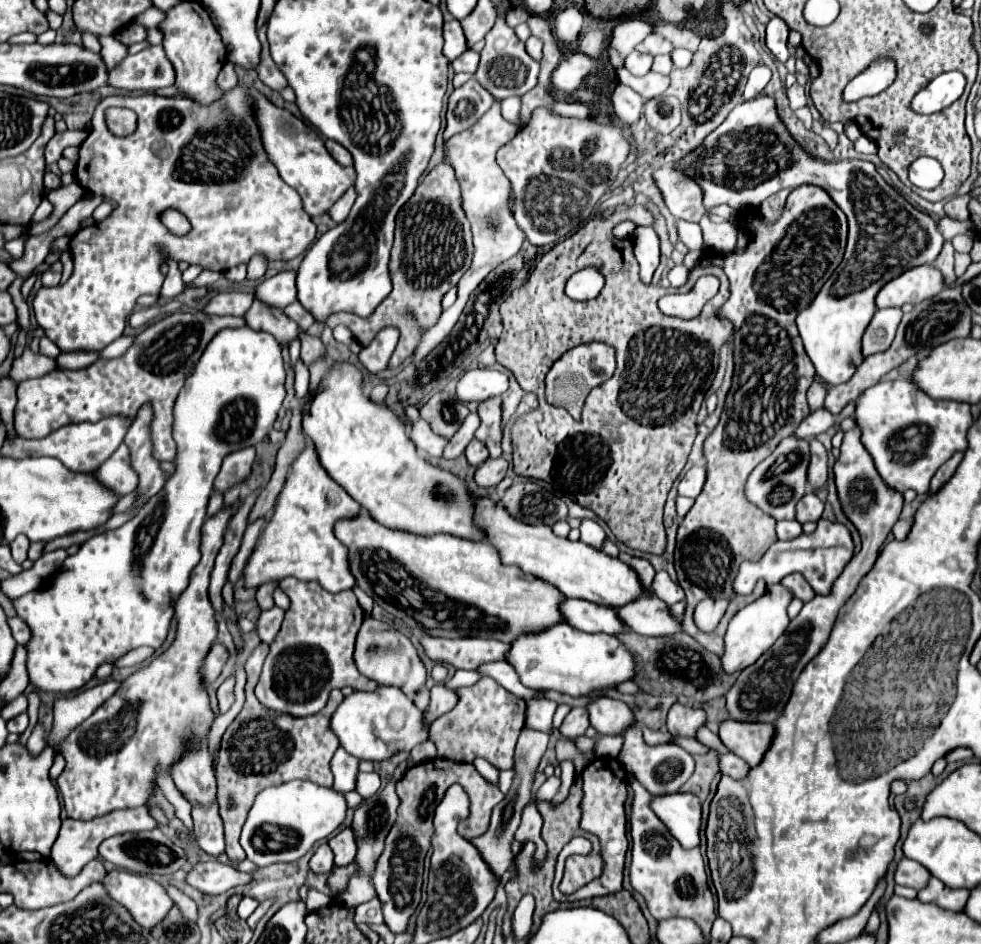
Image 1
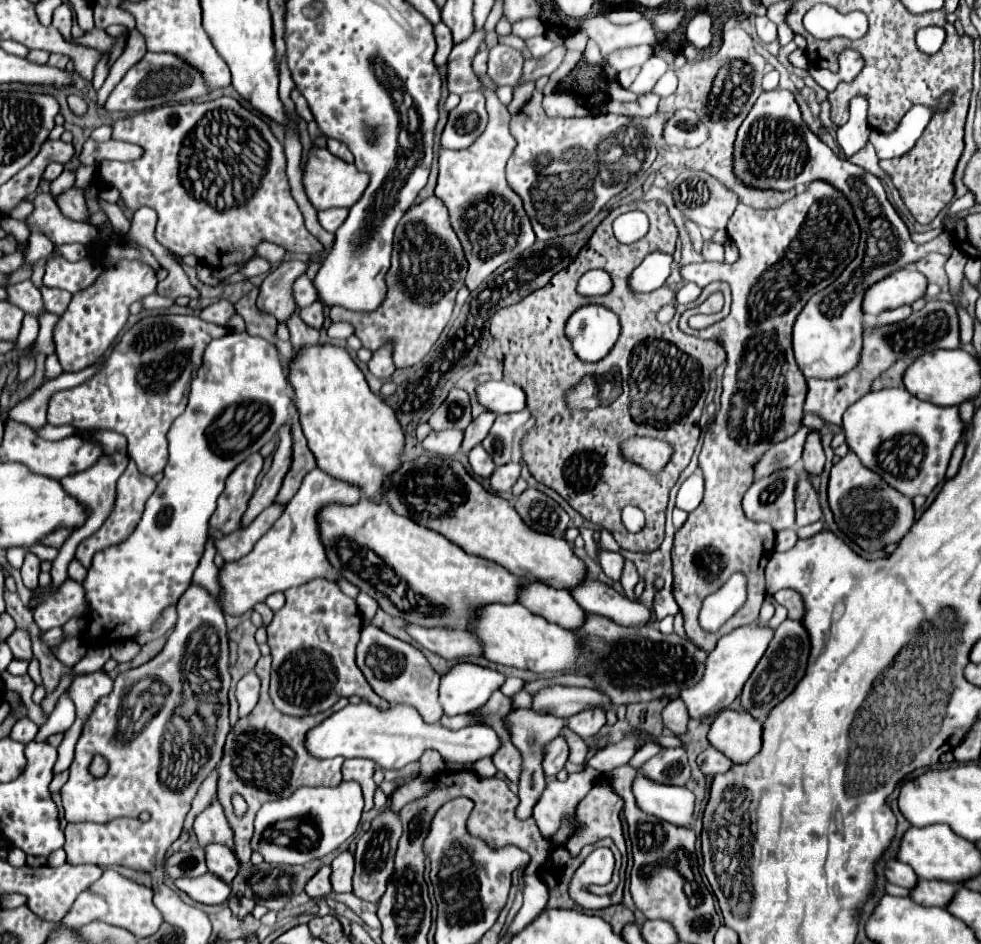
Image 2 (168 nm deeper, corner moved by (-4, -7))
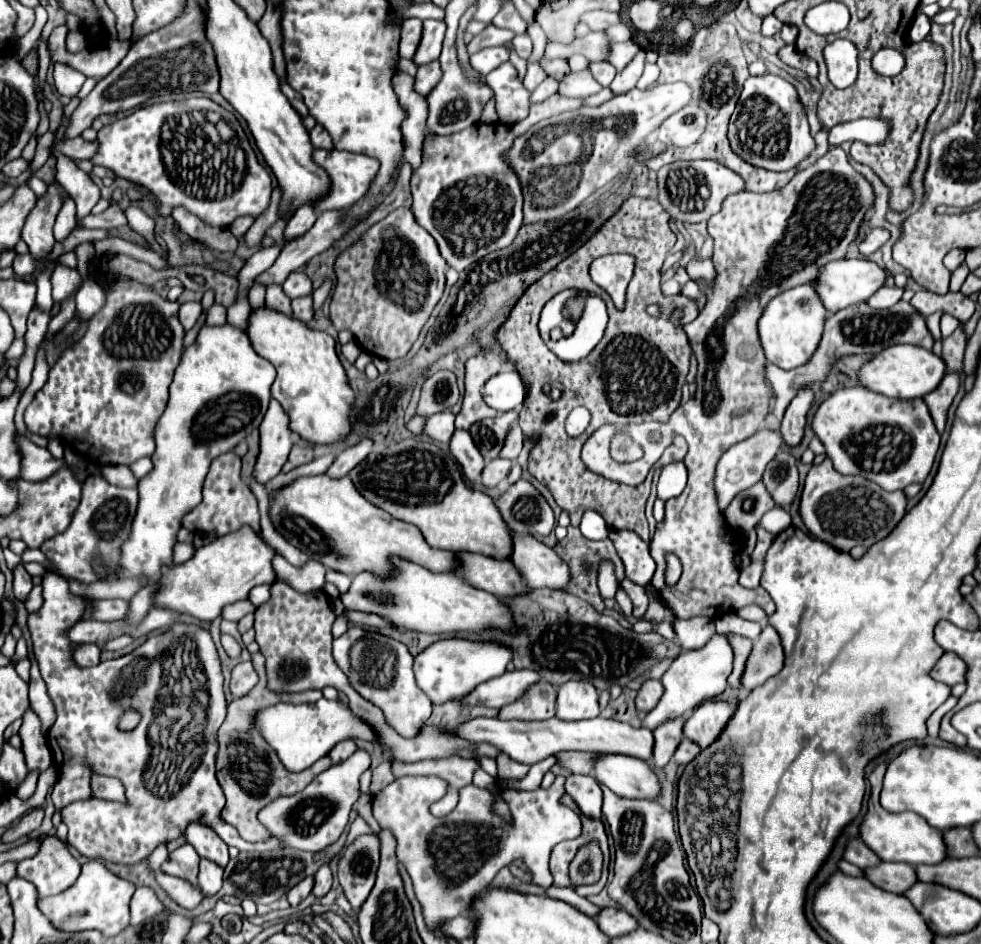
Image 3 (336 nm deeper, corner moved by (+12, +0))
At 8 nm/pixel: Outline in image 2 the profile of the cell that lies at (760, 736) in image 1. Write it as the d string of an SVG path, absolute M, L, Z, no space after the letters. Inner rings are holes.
M724 709L710 725L708 741L732 763L748 763L760 751L762 723L750 713Z

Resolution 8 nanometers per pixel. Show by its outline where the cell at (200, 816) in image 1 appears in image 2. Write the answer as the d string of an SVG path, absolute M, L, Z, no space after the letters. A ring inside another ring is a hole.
M208 845L204 851L206 851L208 871L230 885L238 873L238 861L232 855L232 851L224 845Z

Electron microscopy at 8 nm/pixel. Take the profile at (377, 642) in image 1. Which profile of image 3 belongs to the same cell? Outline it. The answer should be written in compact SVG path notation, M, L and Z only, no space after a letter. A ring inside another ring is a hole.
M350 626L340 638L334 640L334 660L348 676L352 688L376 704L384 712L386 722L402 738L414 738L420 732L422 724L432 714L432 702L416 686L412 672L414 658L402 642L380 634L368 634L360 626Z

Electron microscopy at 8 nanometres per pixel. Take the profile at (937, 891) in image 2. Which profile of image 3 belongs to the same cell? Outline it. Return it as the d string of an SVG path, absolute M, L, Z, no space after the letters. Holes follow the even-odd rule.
M880 862L880 866L864 872L866 878L876 884L878 888L894 894L904 894L918 882L916 870L912 866L894 864L894 862Z

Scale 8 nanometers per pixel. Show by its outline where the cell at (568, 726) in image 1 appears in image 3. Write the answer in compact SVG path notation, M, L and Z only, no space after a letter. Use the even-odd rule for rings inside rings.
M566 682L558 690L556 718L560 720L588 720L600 714L598 694L588 682Z

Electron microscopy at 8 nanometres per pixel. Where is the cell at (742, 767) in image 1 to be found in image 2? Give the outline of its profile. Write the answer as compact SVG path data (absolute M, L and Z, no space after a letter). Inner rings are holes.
M712 747L704 749L704 751L698 755L696 763L698 763L698 767L700 767L700 771L702 771L704 775L724 773L724 771L728 771L728 769L732 767L732 761L730 761L728 757L724 757L724 753L720 753L718 749L712 749Z

